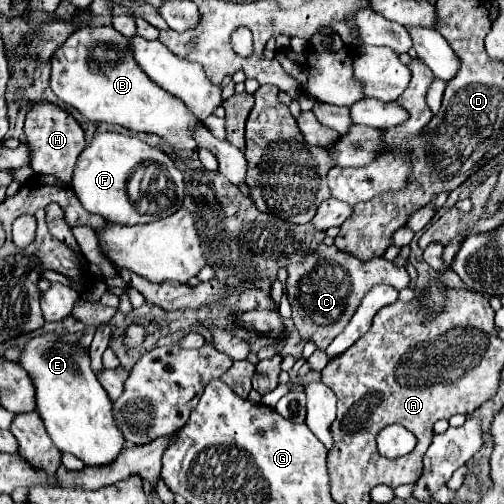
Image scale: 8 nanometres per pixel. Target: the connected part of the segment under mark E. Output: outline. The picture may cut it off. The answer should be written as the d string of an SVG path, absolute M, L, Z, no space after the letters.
M56 332L30 338L20 350L20 364L36 388L36 412L60 452L70 452L86 466L110 464L122 450L122 432L114 426L112 400L90 368L90 352L80 344L62 342Z

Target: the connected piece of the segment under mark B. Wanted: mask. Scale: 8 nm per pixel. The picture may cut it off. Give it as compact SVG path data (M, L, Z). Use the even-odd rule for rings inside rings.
M88 26L68 36L68 40L52 56L50 88L62 102L74 106L90 122L108 122L134 132L152 132L176 148L196 148L194 138L190 138L190 126L196 124L194 114L190 114L186 106L178 102L178 98L162 90L138 68L130 54L128 38L110 26ZM100 44L112 50L112 58L102 60L102 64L94 64L94 48Z

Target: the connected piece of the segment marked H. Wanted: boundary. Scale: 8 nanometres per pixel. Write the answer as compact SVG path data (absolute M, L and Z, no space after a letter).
M42 102L42 104L34 104L28 108L24 134L26 134L26 144L30 150L30 168L36 174L52 174L60 178L62 182L70 184L74 162L86 146L84 130L80 128L80 124L66 110L54 104Z

